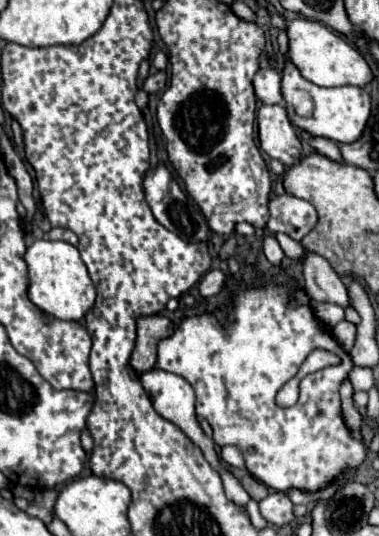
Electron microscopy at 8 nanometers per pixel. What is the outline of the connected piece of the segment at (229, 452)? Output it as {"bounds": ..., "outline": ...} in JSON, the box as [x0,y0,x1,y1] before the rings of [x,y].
{"bounds":[220,445,244,469],"outline":[[[226,445],[222,447],[222,453],[220,453],[222,461],[226,461],[228,465],[232,467],[238,467],[238,469],[244,469],[244,455],[238,447],[232,447],[232,445]]]}

